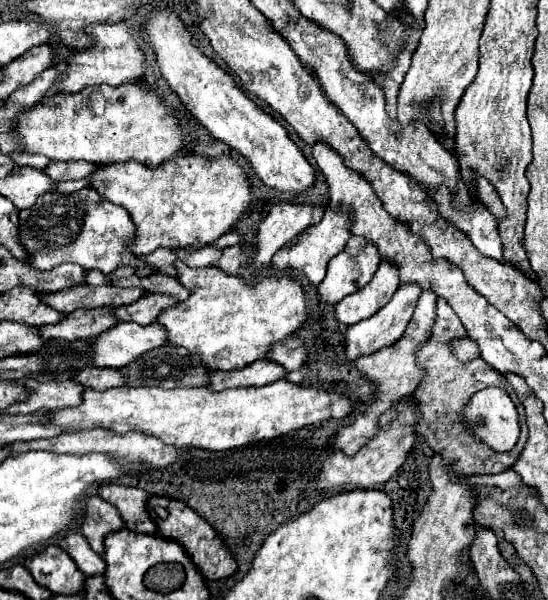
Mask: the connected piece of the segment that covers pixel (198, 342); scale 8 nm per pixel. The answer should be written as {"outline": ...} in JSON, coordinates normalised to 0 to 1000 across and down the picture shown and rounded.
{"outline":[[[330,433],[319,437],[319,447],[323,447],[323,467],[338,480],[345,480],[345,497],[312,513],[301,513],[283,537],[305,550],[308,573],[334,577],[349,590],[363,590],[367,607],[381,617],[432,617],[432,613],[447,613],[447,607],[484,597],[484,587],[491,587],[491,573],[527,563],[535,553],[542,553],[542,547],[560,530],[560,503],[557,503],[553,480],[535,463],[476,460],[469,470],[469,463],[462,467],[462,463],[418,460],[411,453],[400,453],[400,447],[392,443],[352,450]]]}

